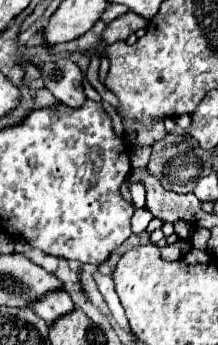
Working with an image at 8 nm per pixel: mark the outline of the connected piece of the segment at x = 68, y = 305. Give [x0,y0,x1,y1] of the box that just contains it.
[32,289,74,325]

